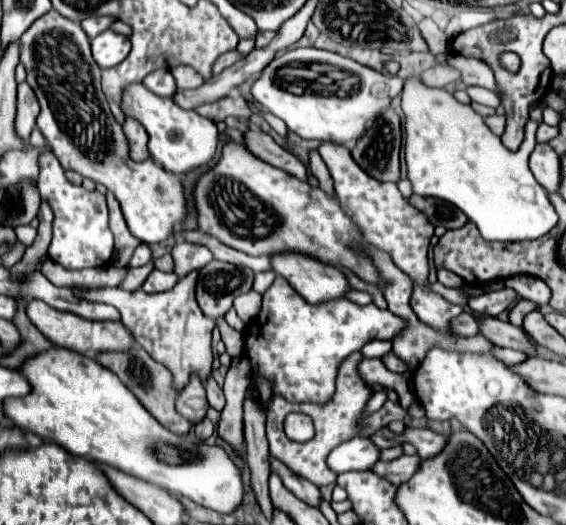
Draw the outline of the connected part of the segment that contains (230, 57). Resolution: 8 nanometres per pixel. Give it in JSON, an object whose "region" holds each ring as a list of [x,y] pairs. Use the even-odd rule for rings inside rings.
{"region":[[[236,50],[222,54],[222,56],[218,58],[218,62],[214,64],[214,74],[220,74],[222,70],[226,70],[226,66],[236,64],[236,62],[238,62],[238,60],[242,60],[242,58],[246,58],[246,56],[242,56],[242,54],[240,54],[240,52],[236,52]]]}

